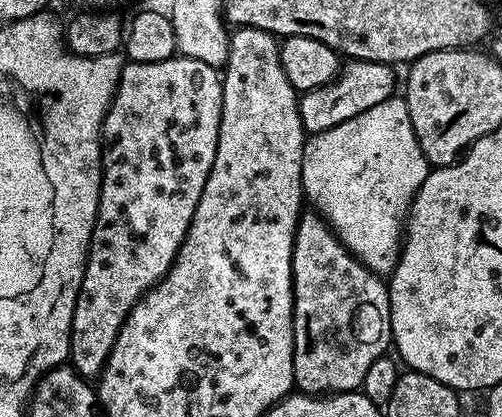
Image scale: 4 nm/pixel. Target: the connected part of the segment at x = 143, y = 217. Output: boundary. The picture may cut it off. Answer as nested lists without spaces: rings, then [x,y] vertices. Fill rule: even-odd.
[[[180,54],[163,62],[129,62],[121,71],[119,86],[113,95],[111,106],[105,115],[101,131],[101,193],[99,194],[99,210],[95,218],[95,226],[89,243],[89,257],[85,263],[85,273],[81,289],[73,311],[73,325],[69,335],[69,354],[72,367],[78,376],[86,378],[100,377],[105,368],[107,358],[111,354],[111,346],[115,346],[115,338],[127,318],[127,314],[146,296],[153,287],[167,274],[167,270],[175,262],[177,251],[181,248],[183,238],[191,226],[191,218],[195,214],[195,206],[199,206],[199,198],[203,194],[203,186],[211,174],[211,166],[215,162],[215,150],[219,142],[219,122],[221,121],[221,76],[218,69],[207,62],[192,60]]]

